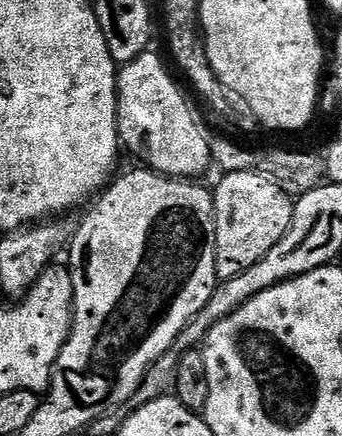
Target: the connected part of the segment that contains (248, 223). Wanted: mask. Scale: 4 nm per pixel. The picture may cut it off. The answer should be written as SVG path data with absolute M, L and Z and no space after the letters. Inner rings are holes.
M229 172L222 177L219 185L214 185L215 197L215 275L219 280L228 280L261 262L277 242L289 230L289 222L293 218L295 205L292 197L287 195L281 186L277 186L269 178L252 172Z

